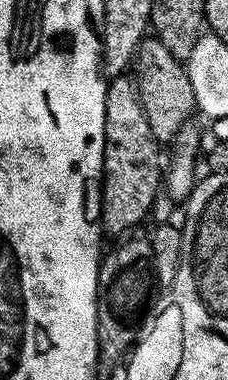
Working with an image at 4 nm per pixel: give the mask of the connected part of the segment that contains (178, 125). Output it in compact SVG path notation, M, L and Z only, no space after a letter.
M145 37L138 45L130 71L134 76L136 93L140 97L142 113L146 113L146 121L150 121L150 133L154 133L157 143L171 144L180 130L189 126L191 119L188 118L196 111L194 89L190 89L187 66L175 60L162 41L155 37Z

